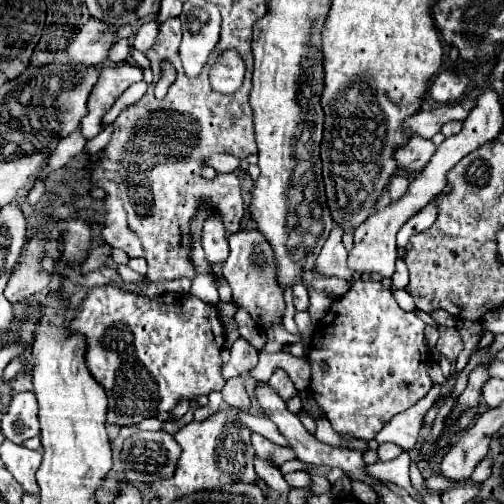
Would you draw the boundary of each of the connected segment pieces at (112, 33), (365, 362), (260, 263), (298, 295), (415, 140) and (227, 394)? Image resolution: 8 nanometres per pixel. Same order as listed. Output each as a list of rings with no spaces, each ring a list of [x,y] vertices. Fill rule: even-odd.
[[[90,19],[80,29],[76,39],[70,43],[68,55],[72,63],[84,63],[86,67],[96,65],[106,59],[114,43],[116,43],[116,27],[98,19]]]
[[[358,279],[346,295],[342,295],[340,299],[336,299],[336,301],[330,305],[328,313],[326,313],[324,319],[318,323],[318,327],[316,327],[316,331],[314,331],[314,337],[312,337],[312,341],[310,341],[310,355],[308,355],[308,359],[310,359],[310,363],[312,363],[312,385],[310,385],[310,393],[312,393],[312,397],[318,401],[318,405],[324,409],[324,415],[330,419],[332,427],[334,427],[338,433],[350,433],[350,435],[354,435],[354,437],[358,437],[358,439],[370,441],[370,439],[374,437],[374,433],[380,431],[396,413],[402,413],[402,411],[406,411],[408,407],[416,405],[416,403],[430,391],[432,379],[428,377],[428,371],[426,371],[426,367],[428,367],[428,363],[430,363],[430,349],[428,349],[428,345],[426,345],[426,341],[424,341],[424,327],[426,327],[424,321],[420,321],[414,313],[406,313],[404,309],[400,309],[398,303],[394,301],[392,293],[390,293],[388,289],[384,289],[382,283],[376,283],[376,281],[360,281],[360,279]],[[320,361],[324,361],[324,363],[330,367],[328,373],[322,373]]]
[[[240,229],[232,233],[228,241],[230,241],[230,257],[222,267],[222,275],[228,279],[232,287],[234,305],[238,309],[246,309],[258,327],[270,327],[274,323],[282,323],[286,301],[284,301],[284,289],[276,277],[276,259],[272,245],[258,229],[250,231]]]
[[[298,281],[292,291],[294,291],[294,307],[296,307],[296,311],[308,309],[308,291],[306,291],[304,283]]]
[[[412,137],[406,145],[394,151],[394,161],[404,173],[420,173],[428,165],[434,151],[436,147],[432,141],[424,141],[422,137]]]
[[[232,377],[226,381],[226,385],[222,387],[222,397],[228,405],[238,407],[240,411],[250,411],[250,397],[244,389],[242,377]]]

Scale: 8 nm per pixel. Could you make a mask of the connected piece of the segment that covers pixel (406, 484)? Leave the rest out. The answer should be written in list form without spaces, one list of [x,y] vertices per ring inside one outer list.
[[[402,453],[400,457],[388,461],[388,463],[372,463],[372,465],[366,465],[366,473],[372,477],[372,479],[378,479],[378,481],[390,481],[402,489],[406,489],[414,499],[422,501],[422,495],[414,489],[414,485],[410,483],[410,477],[408,477],[408,467],[410,467],[410,455],[408,453]]]

